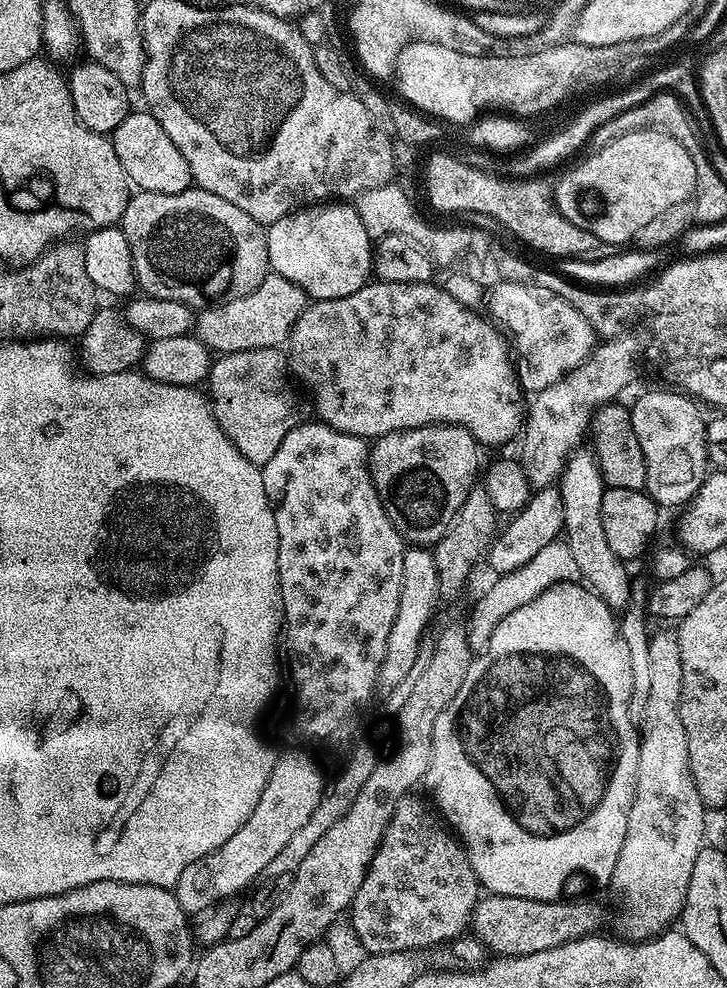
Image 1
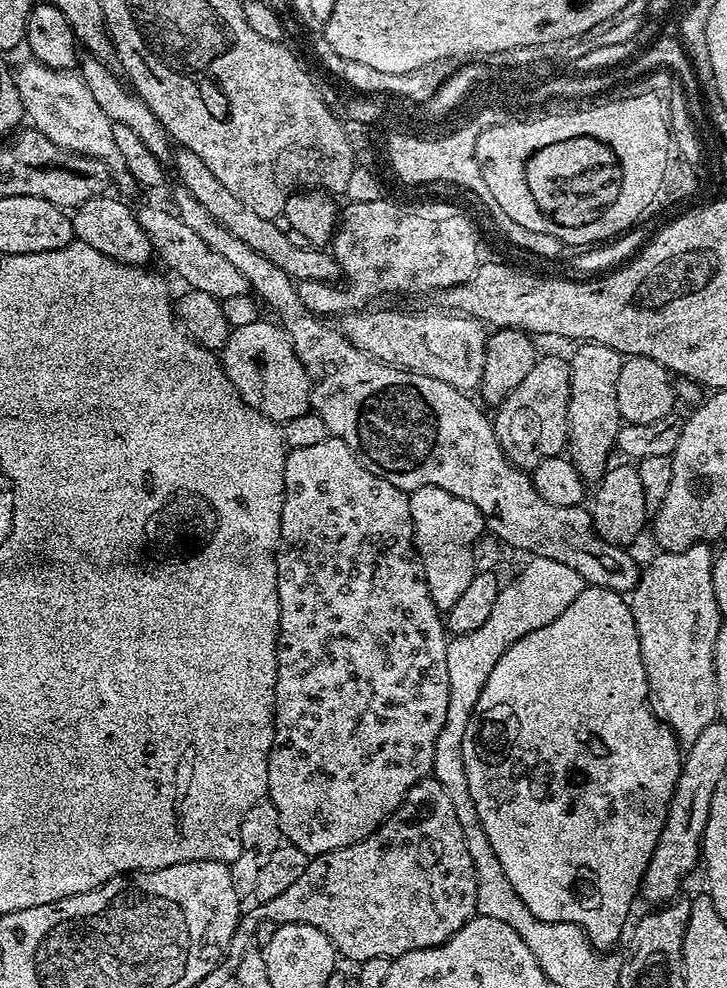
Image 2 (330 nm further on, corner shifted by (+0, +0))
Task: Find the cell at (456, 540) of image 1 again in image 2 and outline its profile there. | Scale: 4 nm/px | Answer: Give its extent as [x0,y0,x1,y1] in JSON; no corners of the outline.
[494,355,570,470]

